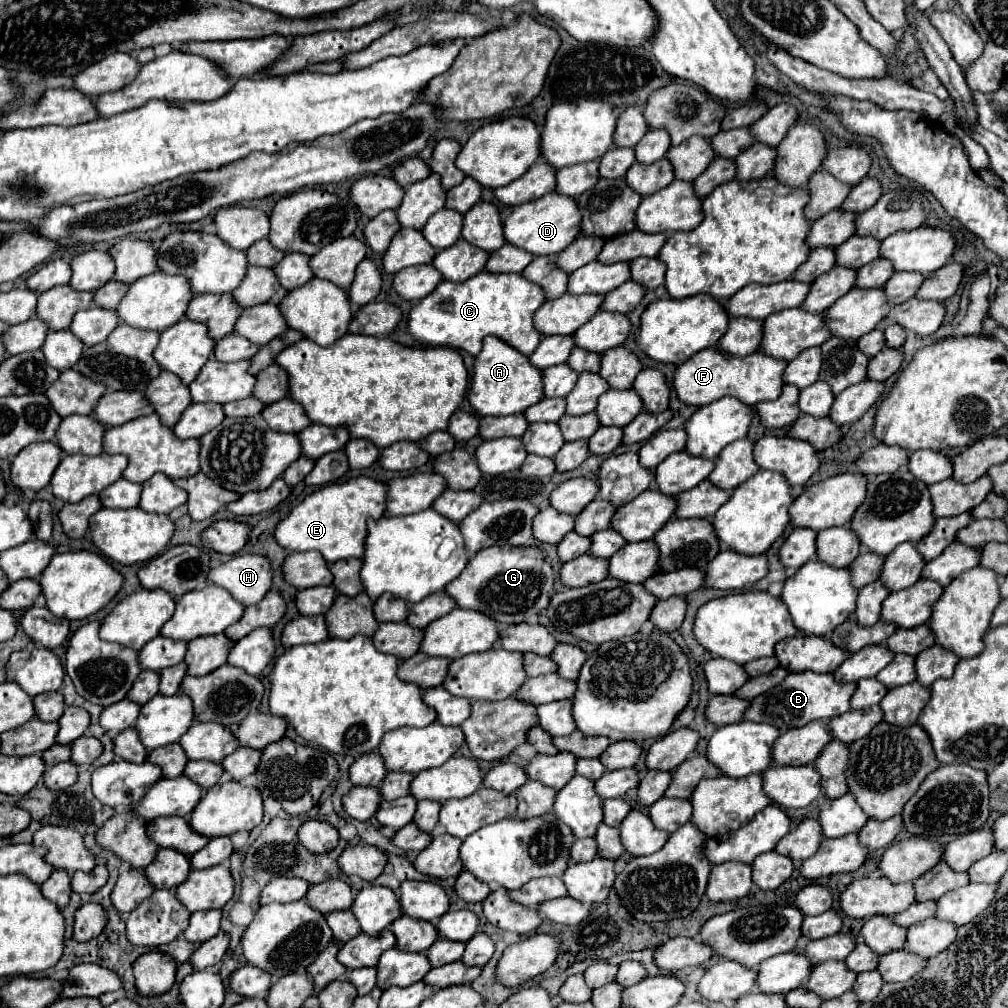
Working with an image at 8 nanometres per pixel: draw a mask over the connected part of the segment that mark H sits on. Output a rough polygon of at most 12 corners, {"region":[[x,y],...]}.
{"region":[[239,555],[211,569],[209,581],[255,605],[271,587],[271,563]]}

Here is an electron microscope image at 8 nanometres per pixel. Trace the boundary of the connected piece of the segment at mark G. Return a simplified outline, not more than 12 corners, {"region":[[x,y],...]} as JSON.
{"region":[[539,549],[475,553],[445,593],[501,625],[549,605]]}

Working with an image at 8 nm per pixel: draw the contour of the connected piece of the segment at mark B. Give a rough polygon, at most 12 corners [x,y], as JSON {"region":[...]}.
{"region":[[789,673],[743,721],[781,733],[849,711],[855,683]]}

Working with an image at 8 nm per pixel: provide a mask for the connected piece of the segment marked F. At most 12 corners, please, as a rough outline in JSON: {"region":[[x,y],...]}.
{"region":[[717,347],[679,365],[687,405],[725,395],[751,407],[781,395],[785,361]]}

